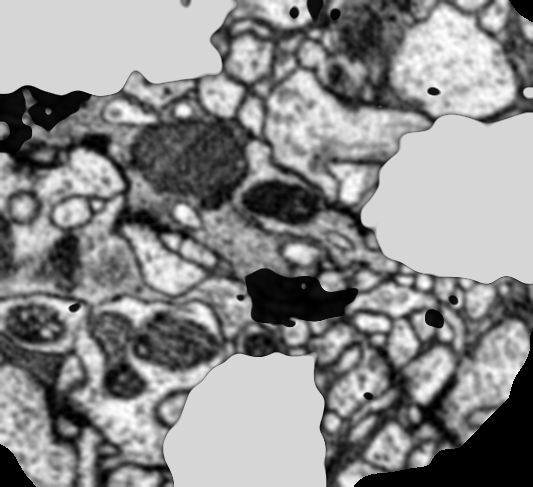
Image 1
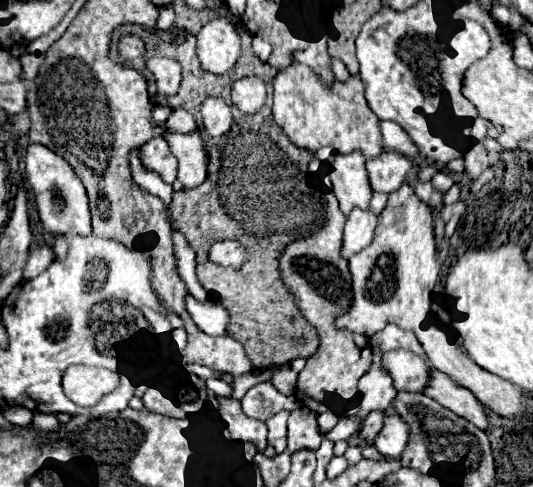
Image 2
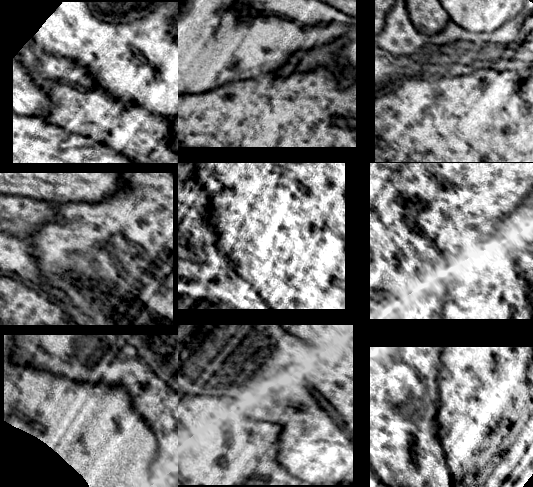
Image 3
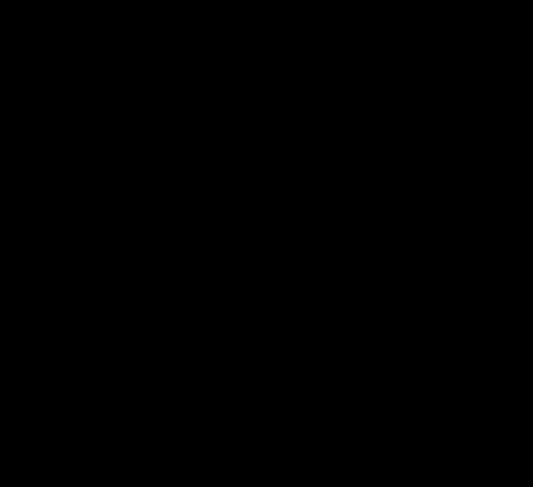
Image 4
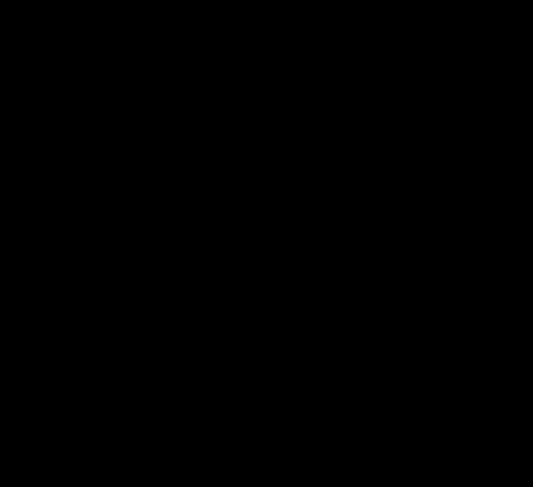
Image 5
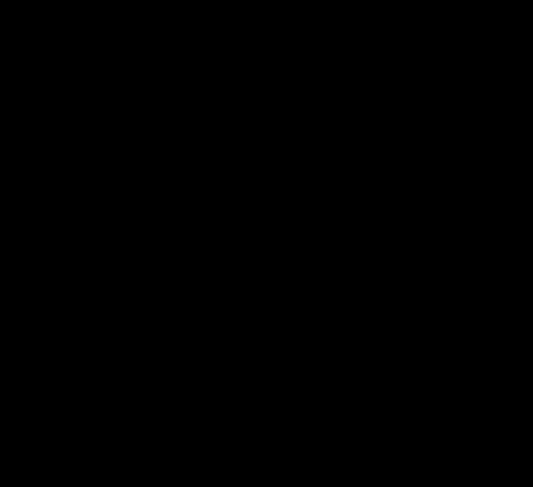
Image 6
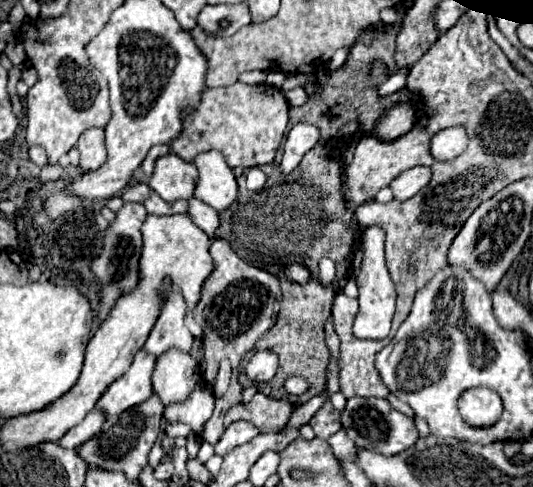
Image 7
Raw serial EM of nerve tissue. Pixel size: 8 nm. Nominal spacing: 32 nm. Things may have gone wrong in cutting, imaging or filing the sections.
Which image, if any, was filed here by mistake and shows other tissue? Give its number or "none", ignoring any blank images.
3

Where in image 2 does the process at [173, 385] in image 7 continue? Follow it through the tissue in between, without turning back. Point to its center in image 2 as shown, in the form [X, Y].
[377, 390]

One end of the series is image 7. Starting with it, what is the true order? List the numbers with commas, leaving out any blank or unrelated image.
7, 1, 2

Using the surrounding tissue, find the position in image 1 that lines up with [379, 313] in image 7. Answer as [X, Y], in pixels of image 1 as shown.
[167, 277]

